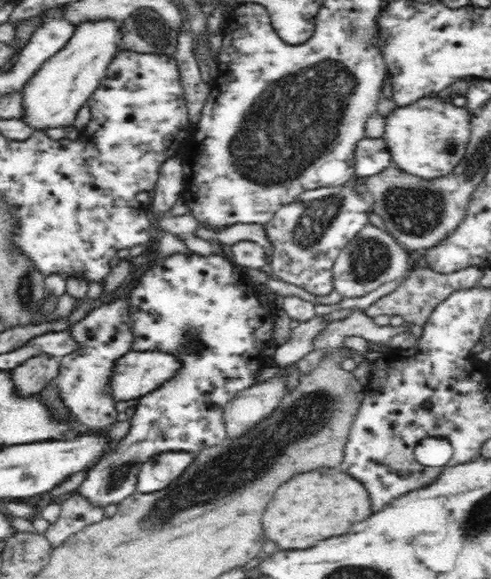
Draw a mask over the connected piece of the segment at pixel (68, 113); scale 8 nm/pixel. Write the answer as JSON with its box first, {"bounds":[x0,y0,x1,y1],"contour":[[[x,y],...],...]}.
{"bounds":[23,17,122,130],"contour":[[[112,17],[88,19],[75,25],[72,36],[49,58],[23,88],[24,121],[37,130],[72,124],[78,111],[106,78],[108,66],[120,54],[122,20]]]}

